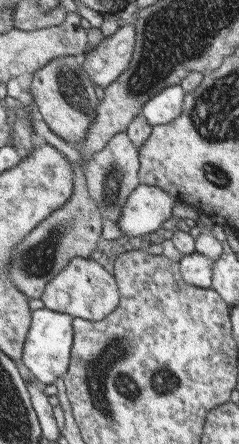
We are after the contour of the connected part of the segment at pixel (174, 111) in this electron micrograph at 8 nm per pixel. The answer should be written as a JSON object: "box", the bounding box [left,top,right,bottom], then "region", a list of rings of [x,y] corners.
{"box":[139,85,184,126],"region":[[[178,85],[163,88],[145,102],[139,114],[151,126],[168,123],[181,113],[184,94]]]}

